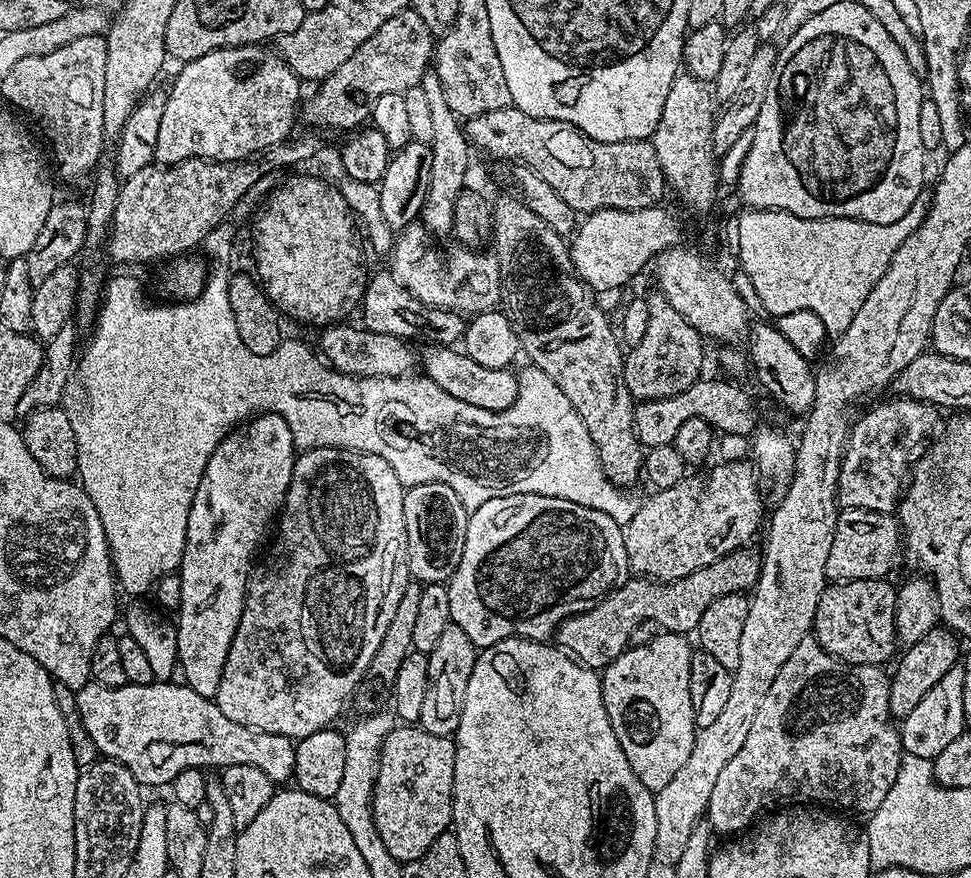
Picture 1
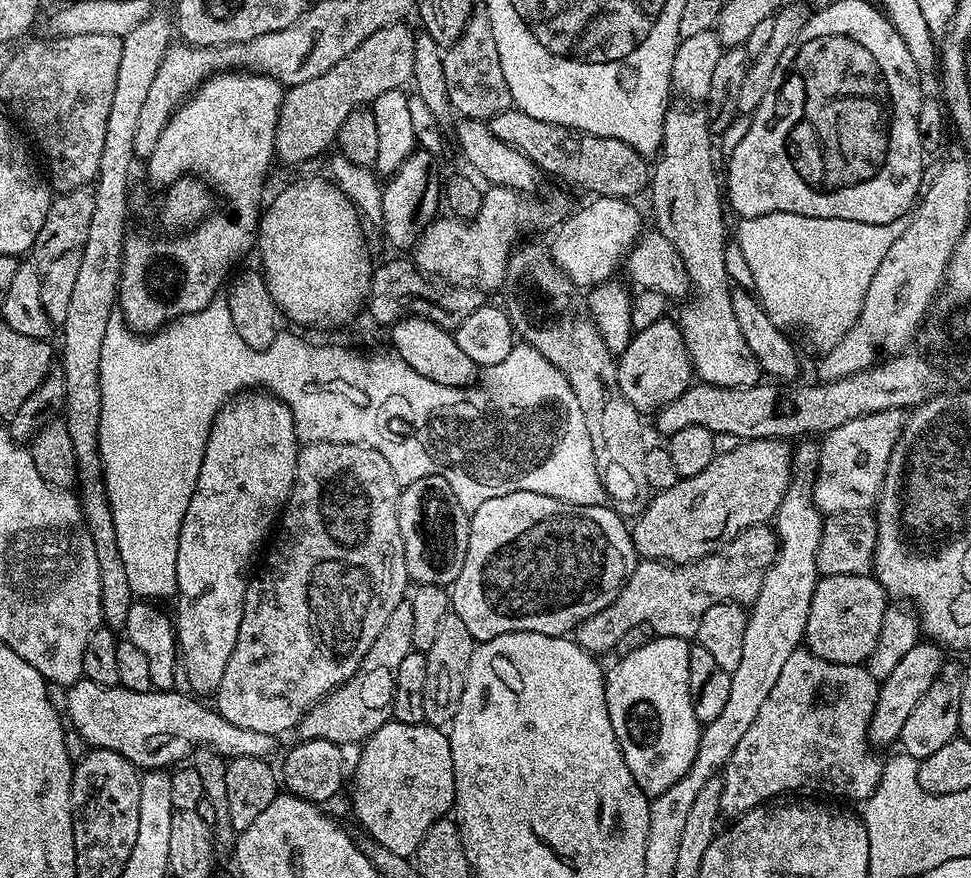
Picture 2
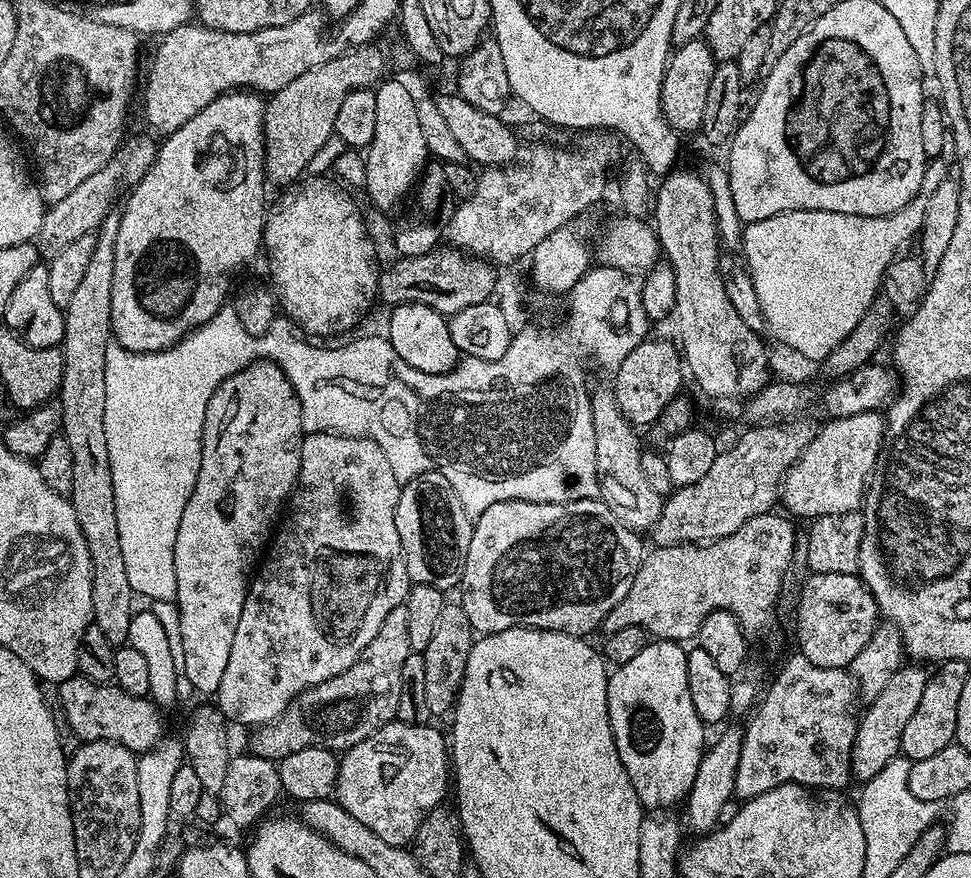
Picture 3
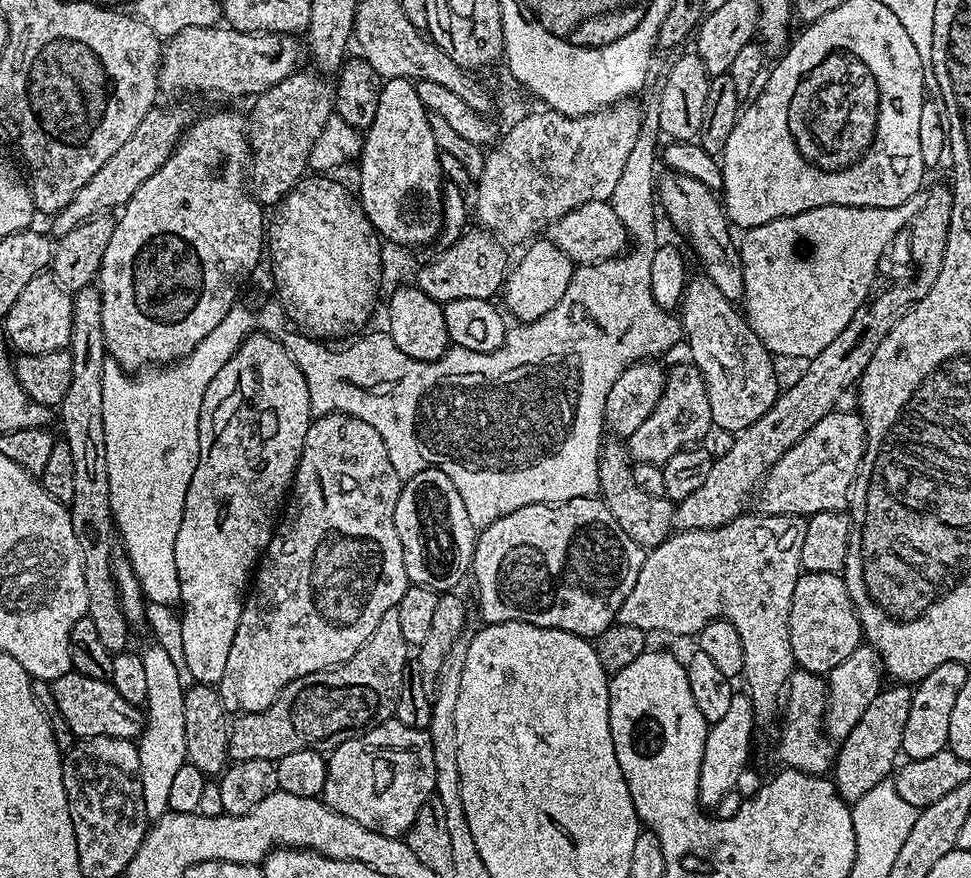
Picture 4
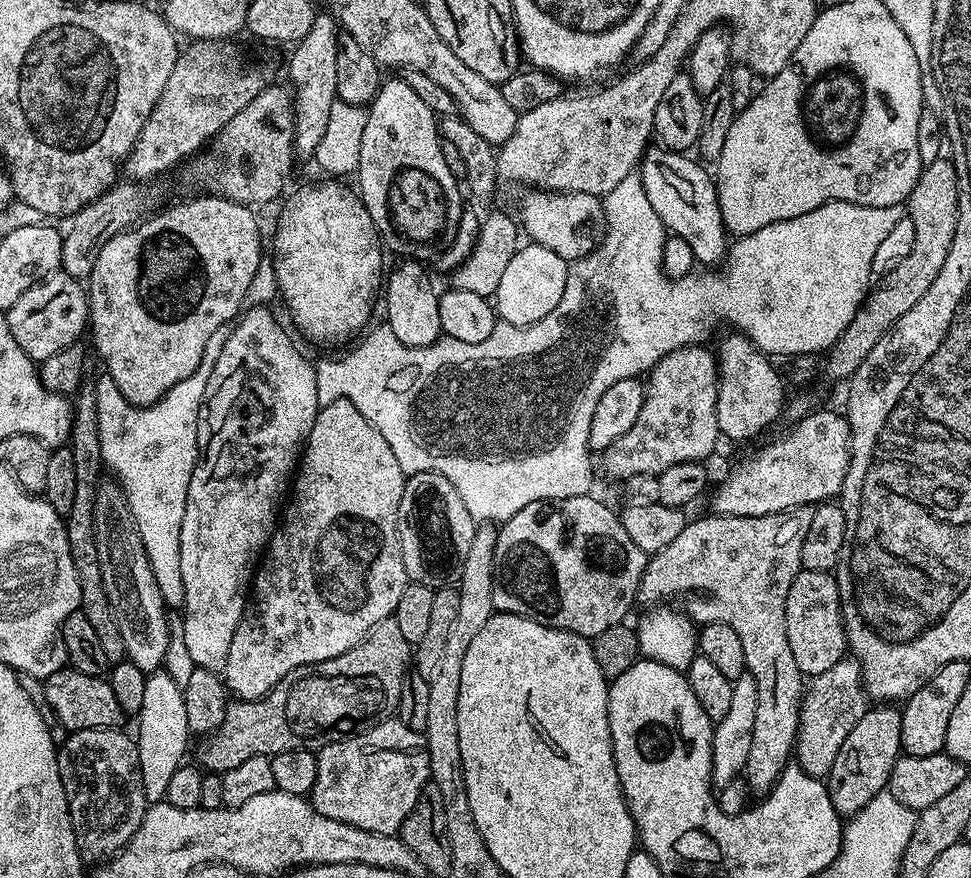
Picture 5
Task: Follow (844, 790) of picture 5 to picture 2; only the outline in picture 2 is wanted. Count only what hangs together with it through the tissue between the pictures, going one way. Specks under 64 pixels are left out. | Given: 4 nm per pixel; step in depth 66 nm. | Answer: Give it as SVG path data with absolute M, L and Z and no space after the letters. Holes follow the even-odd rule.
M919 642L899 659L898 666L891 671L889 677L879 681L880 694L874 706L874 714L870 718L870 730L868 731L868 739L873 745L895 745L899 741L902 726L906 726L906 718L910 718L914 706L918 706L922 694L930 690L934 678L938 678L938 670L942 670L945 662L946 652L941 645L935 642Z

